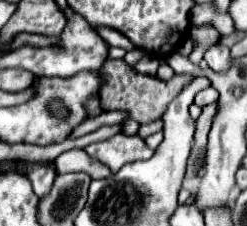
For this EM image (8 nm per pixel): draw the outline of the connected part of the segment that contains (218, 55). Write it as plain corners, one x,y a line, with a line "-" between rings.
215,43
211,47
207,47
207,53
205,53
205,61
207,65
213,69
213,71
227,71
229,69
229,47
221,45
221,43

